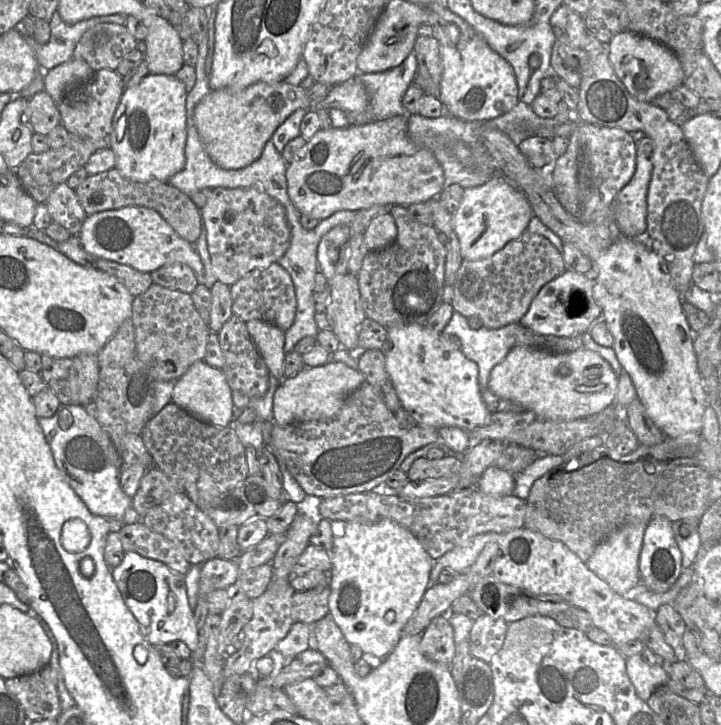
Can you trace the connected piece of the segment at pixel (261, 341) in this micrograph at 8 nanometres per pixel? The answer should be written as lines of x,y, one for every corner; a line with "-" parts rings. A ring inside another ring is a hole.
260,320
248,321
246,326
270,375
279,381
283,380
285,332
270,323

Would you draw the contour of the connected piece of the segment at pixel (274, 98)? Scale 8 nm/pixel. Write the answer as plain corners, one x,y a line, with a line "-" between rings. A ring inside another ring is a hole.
261,80
242,90
211,90
195,107
194,123
215,164
242,169
261,157
274,131
298,108
311,109
308,90
285,80

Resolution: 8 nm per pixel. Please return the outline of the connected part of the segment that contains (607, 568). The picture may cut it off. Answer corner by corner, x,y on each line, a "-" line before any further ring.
627,524
619,528
597,546
585,563
589,570
605,581
618,595
623,596
639,583
639,558
646,526
645,524

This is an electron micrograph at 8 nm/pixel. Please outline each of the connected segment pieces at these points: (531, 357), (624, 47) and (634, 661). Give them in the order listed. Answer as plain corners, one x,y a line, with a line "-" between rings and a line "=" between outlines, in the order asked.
515,346
508,353
505,359
492,369
488,379
488,388
496,396
518,403
519,405
524,407
526,411
531,411
540,418
553,421
572,421
577,419
585,419
587,417
602,412
610,405
615,404
617,386
618,386
618,376
614,373
609,363
606,362
599,354
585,348
569,353
555,354
545,350
534,349
524,346
=
629,31
617,33
607,44
607,54
615,74
638,101
651,103
657,96
683,85
683,69
678,56
647,36
=
641,655
626,658
626,672
637,695
647,702
652,693
669,679
667,670
660,665
646,664

